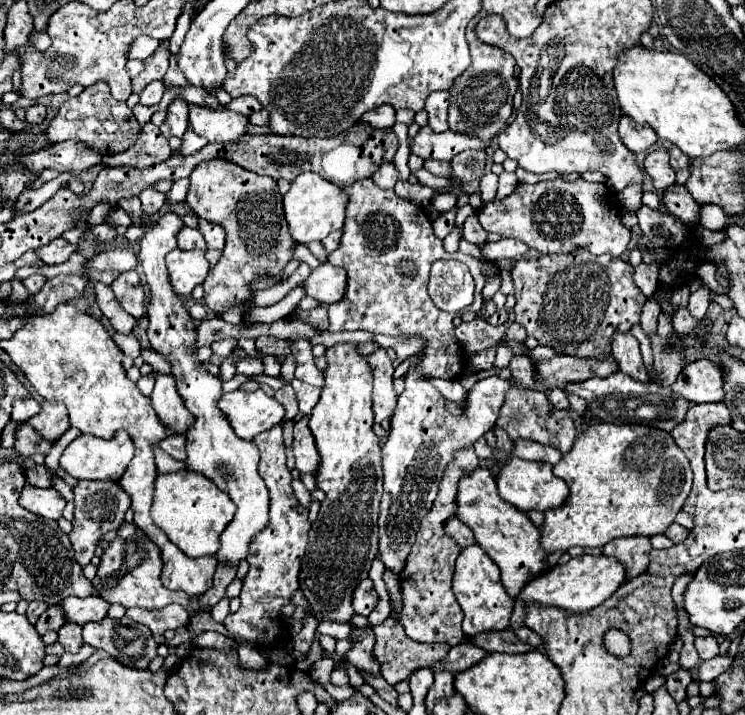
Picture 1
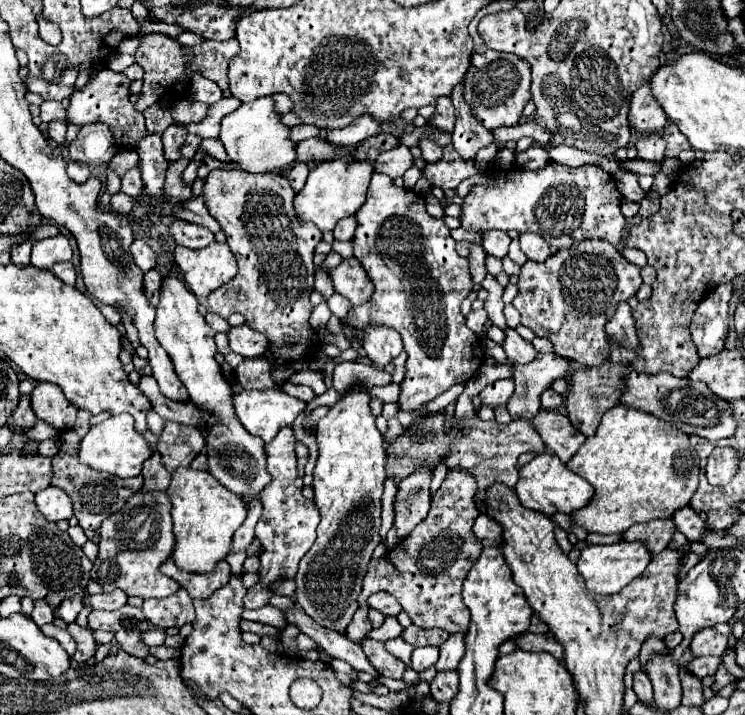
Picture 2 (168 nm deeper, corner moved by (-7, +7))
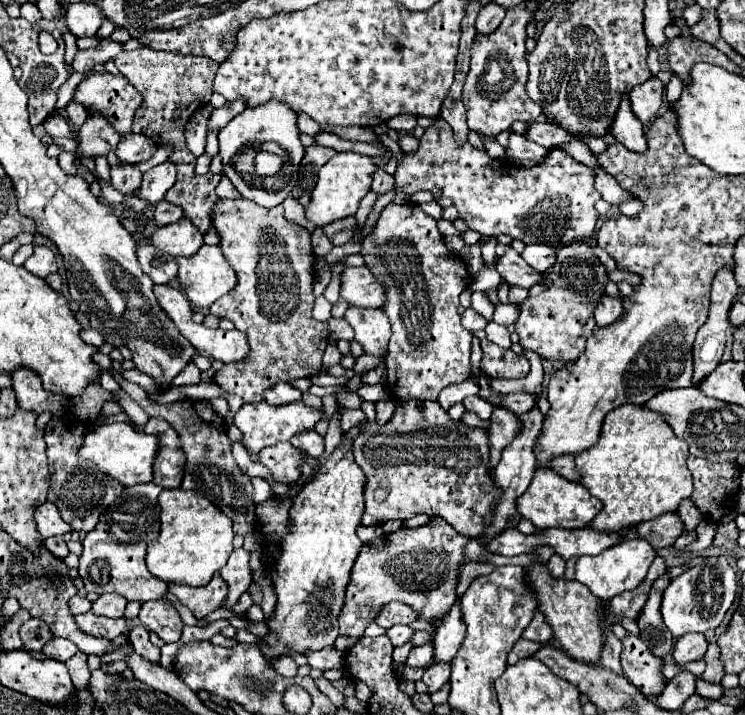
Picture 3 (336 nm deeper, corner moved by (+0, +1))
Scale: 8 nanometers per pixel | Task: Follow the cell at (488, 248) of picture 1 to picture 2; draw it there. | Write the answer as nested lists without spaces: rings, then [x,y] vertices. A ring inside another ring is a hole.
[[[532,233],[520,235],[520,249],[532,261],[544,261],[550,255],[550,245],[544,243],[544,239],[540,239],[540,235],[532,235]]]

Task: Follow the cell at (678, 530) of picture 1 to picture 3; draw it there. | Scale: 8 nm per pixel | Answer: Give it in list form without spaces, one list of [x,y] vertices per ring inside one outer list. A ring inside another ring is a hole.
[[[691,499],[687,501],[681,501],[677,513],[681,515],[681,519],[685,521],[685,531],[691,531],[699,525],[699,521],[703,519],[703,513],[699,511],[699,507],[695,507],[695,503]]]

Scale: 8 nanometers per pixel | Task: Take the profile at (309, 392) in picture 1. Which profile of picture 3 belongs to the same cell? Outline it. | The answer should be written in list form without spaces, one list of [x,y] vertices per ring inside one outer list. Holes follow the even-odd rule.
[[[279,383],[279,385],[273,385],[269,391],[265,391],[265,401],[269,405],[287,405],[299,399],[301,399],[301,391],[289,383]]]

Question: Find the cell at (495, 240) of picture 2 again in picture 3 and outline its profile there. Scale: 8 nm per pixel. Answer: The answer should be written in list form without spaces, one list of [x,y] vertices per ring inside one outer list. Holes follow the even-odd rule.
[[[507,249],[507,255],[503,255],[497,261],[497,271],[503,277],[503,281],[507,281],[509,285],[519,285],[525,289],[539,285],[539,281],[545,279],[543,273],[529,269],[529,265],[523,261],[521,255],[517,255],[515,249]]]

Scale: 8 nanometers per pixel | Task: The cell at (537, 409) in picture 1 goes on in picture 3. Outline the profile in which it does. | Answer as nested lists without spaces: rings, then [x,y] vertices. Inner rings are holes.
[[[573,455],[555,457],[555,459],[553,459],[553,471],[559,473],[561,477],[573,481],[573,483],[579,483],[579,481],[581,481],[581,473],[579,473],[577,467],[575,467],[575,457],[573,457]]]

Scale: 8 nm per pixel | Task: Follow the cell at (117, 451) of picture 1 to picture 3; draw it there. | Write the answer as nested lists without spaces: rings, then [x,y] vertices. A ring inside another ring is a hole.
[[[111,423],[111,425],[97,425],[87,431],[85,443],[79,449],[79,457],[91,459],[103,473],[117,479],[121,485],[129,487],[153,479],[153,461],[157,457],[157,449],[159,449],[157,437],[133,429],[129,423]]]

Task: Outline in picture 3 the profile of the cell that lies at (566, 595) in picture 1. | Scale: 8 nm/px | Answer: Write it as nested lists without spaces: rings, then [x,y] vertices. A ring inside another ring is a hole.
[[[631,539],[631,541],[621,541],[609,549],[605,549],[599,555],[583,555],[577,561],[575,569],[575,579],[583,583],[591,593],[599,599],[613,599],[615,595],[623,591],[637,589],[639,583],[645,579],[649,565],[653,563],[653,557],[657,553],[651,549],[651,545],[645,539]]]

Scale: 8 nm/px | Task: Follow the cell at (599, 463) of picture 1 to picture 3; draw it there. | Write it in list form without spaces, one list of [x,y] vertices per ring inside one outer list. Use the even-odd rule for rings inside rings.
[[[623,405],[609,411],[599,443],[575,457],[577,469],[583,473],[581,485],[605,505],[591,521],[591,527],[597,531],[621,531],[667,511],[677,511],[679,503],[693,493],[687,457],[687,443],[673,433],[659,413],[639,405]]]

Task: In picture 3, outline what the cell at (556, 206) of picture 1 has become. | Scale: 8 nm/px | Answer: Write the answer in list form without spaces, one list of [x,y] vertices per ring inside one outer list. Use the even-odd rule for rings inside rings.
[[[437,117],[433,125],[427,127],[423,137],[419,139],[419,149],[399,159],[393,189],[405,195],[427,190],[433,193],[434,198],[448,197],[457,207],[459,217],[469,225],[469,229],[479,231],[483,237],[503,233],[521,239],[523,243],[565,247],[571,241],[591,237],[595,231],[599,219],[595,211],[595,201],[601,199],[601,195],[593,187],[593,181],[595,181],[593,171],[587,165],[569,157],[563,149],[549,149],[545,161],[541,161],[531,169],[517,167],[507,159],[491,159],[485,151],[475,149],[469,143],[457,145],[453,139],[453,129],[441,117]]]

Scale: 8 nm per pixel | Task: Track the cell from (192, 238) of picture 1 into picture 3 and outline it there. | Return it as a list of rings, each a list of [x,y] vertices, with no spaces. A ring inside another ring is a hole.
[[[183,217],[183,221],[157,227],[151,243],[173,257],[191,257],[203,245],[203,235],[187,217]]]

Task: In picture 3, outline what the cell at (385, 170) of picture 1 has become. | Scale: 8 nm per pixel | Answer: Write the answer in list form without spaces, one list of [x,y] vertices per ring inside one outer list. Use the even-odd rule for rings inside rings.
[[[377,167],[375,175],[373,175],[371,191],[373,191],[373,193],[383,195],[383,193],[387,193],[387,191],[391,191],[391,189],[393,189],[393,175],[385,173],[385,169],[383,169],[383,167]]]

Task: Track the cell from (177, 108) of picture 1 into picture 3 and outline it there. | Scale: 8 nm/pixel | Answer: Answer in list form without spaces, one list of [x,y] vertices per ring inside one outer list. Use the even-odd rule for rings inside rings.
[[[165,161],[143,173],[143,181],[141,187],[137,189],[137,197],[155,205],[165,197],[165,193],[173,187],[173,183],[175,183],[175,165]]]

